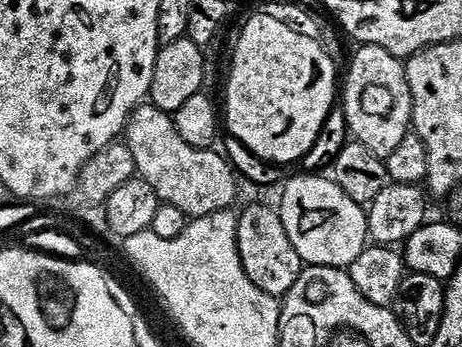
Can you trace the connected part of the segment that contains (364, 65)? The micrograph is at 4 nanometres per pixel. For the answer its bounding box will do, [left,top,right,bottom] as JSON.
[344,45,414,159]

